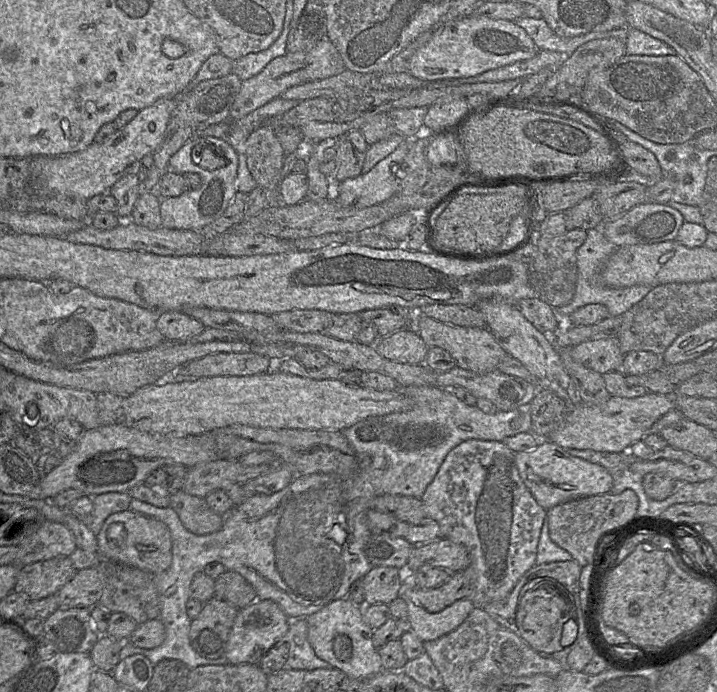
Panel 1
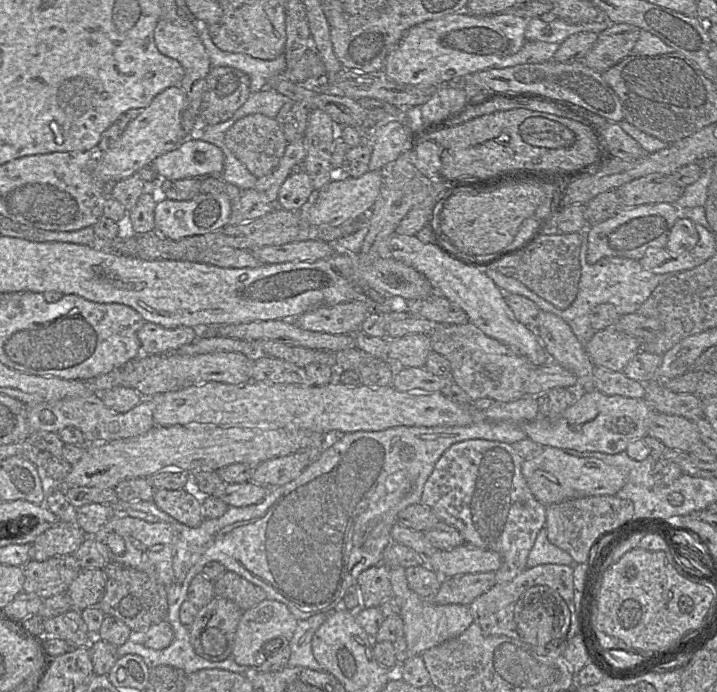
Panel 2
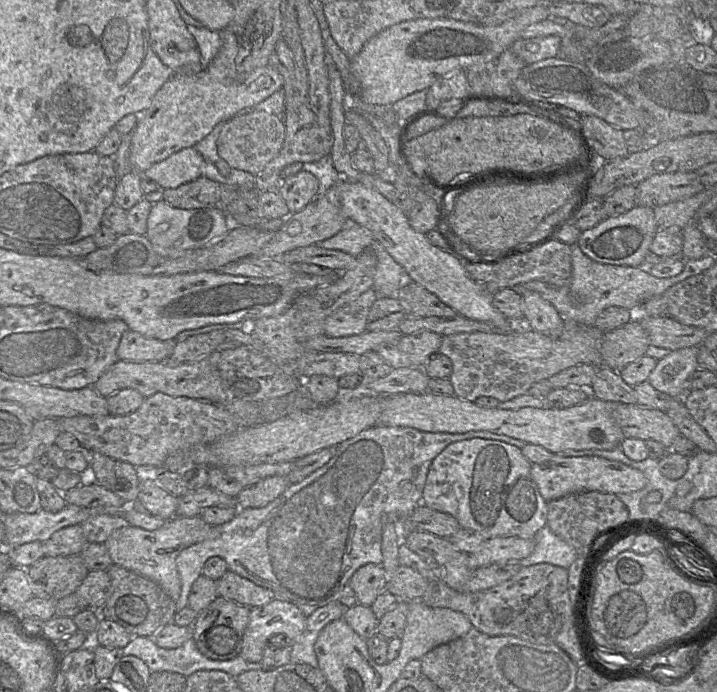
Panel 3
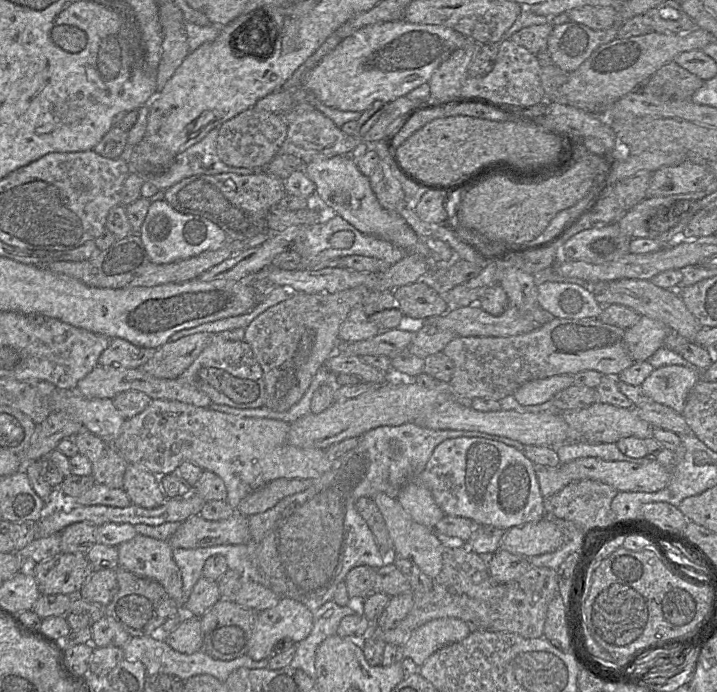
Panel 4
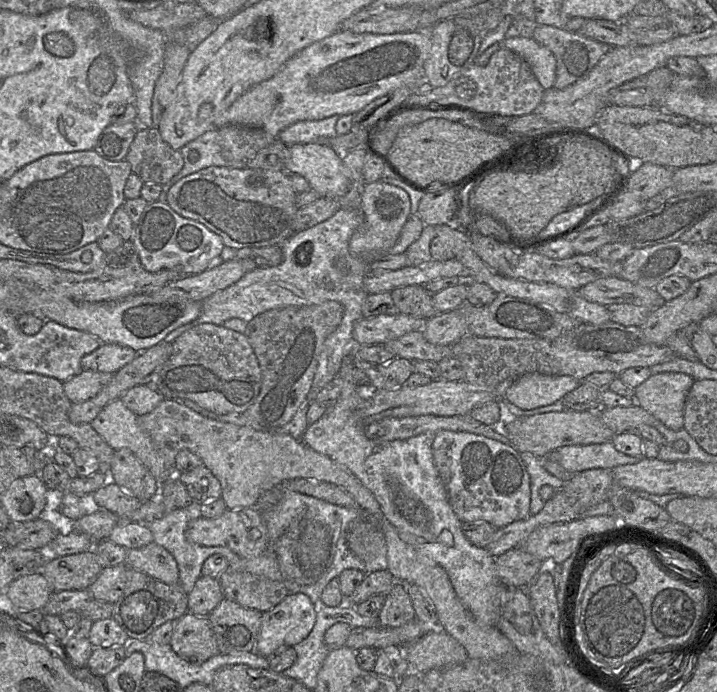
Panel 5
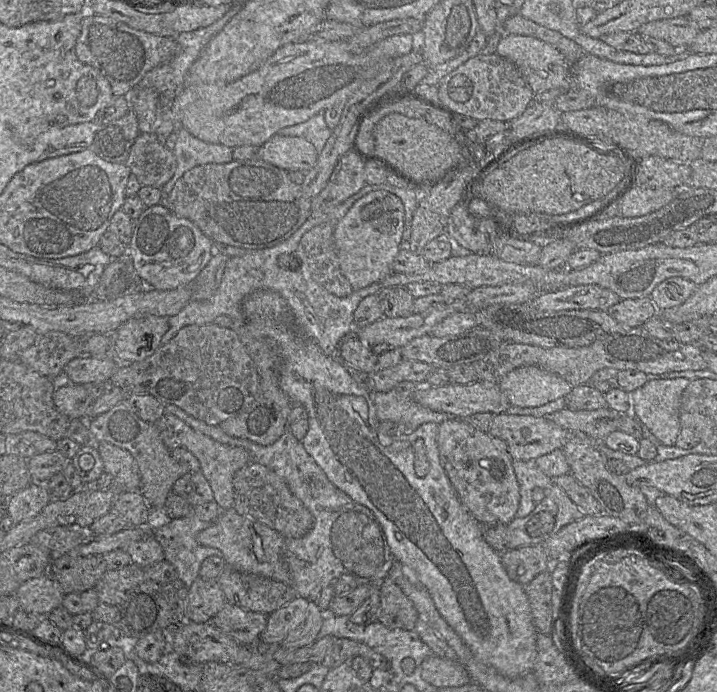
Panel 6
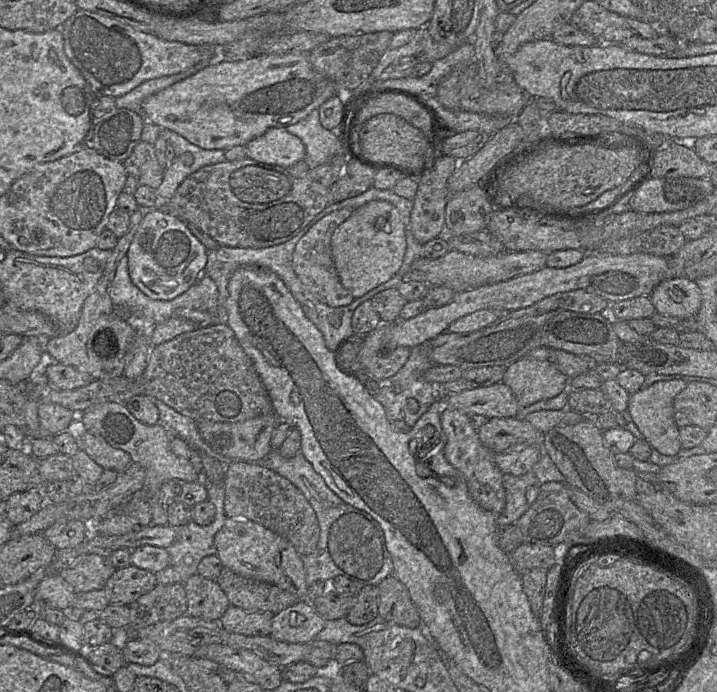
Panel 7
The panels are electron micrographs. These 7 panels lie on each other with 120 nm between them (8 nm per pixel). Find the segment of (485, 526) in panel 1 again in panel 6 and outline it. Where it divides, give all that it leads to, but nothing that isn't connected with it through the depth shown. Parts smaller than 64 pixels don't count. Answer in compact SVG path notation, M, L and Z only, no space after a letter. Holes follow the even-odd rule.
M453 418L439 425L437 437L440 462L461 503L480 523L508 525L519 507L519 484L507 445L472 425L467 419Z

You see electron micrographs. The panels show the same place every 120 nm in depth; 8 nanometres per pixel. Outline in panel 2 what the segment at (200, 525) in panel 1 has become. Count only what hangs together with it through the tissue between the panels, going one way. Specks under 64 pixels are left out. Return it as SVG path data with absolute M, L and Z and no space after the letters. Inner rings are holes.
M191 487L182 490L157 489L152 501L160 510L188 527L198 527L205 519L202 497Z

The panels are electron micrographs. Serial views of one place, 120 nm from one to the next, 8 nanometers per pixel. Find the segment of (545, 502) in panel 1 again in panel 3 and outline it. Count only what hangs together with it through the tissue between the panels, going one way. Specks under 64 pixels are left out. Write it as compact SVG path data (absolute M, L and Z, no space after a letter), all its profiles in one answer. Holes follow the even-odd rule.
M553 454L542 463L531 464L531 477L540 495L546 501L555 500L568 494L597 491L623 494L641 490L647 484L645 475L638 469L619 461L598 456L564 457Z

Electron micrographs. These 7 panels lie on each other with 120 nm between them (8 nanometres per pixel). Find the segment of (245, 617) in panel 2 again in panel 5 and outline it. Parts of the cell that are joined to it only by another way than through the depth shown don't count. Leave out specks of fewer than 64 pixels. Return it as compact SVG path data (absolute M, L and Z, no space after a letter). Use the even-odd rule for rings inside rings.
M288 594L274 608L262 613L255 652L270 658L303 641L315 625L317 608L305 594Z

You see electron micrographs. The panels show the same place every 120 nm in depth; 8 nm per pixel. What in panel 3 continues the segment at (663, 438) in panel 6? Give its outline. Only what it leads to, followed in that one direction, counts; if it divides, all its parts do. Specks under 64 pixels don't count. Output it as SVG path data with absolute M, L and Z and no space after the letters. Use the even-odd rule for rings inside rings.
M699 346L671 351L658 360L648 377L648 382L658 391L674 398L686 393L686 382L697 369Z

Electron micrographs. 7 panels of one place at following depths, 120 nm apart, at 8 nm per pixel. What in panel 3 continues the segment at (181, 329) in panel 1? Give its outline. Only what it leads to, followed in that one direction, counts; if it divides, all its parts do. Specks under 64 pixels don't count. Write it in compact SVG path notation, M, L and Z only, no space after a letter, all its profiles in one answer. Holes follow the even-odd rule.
M126 331L117 348L117 358L129 362L164 362L173 352L177 341L147 338L140 333Z

